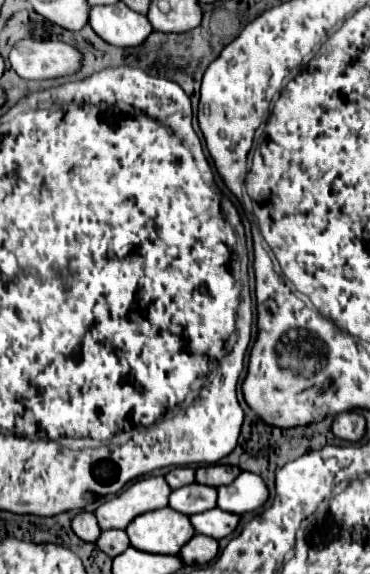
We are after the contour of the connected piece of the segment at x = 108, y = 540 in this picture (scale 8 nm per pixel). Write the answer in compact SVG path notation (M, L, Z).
M105 530L105 532L101 532L101 536L97 540L97 546L107 556L115 558L121 552L125 552L131 544L129 544L129 538L127 538L127 532L125 530Z

